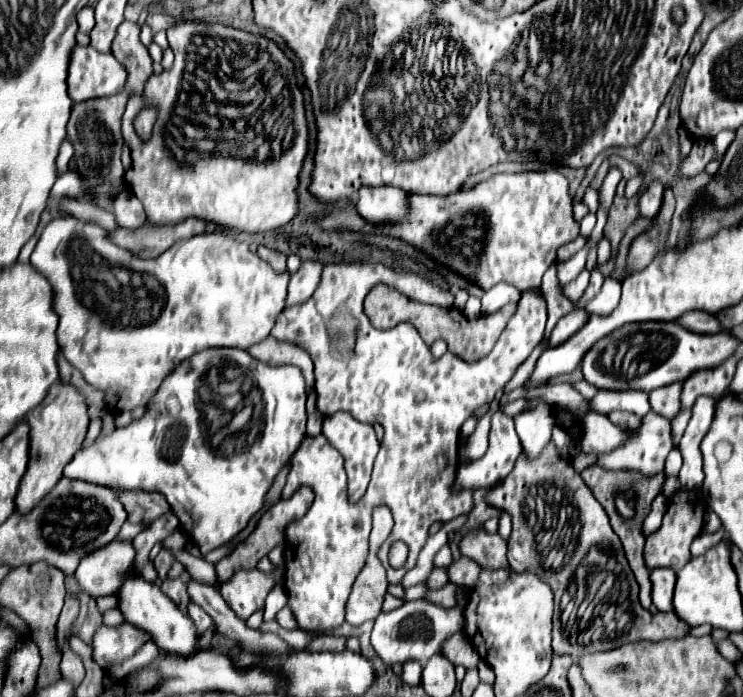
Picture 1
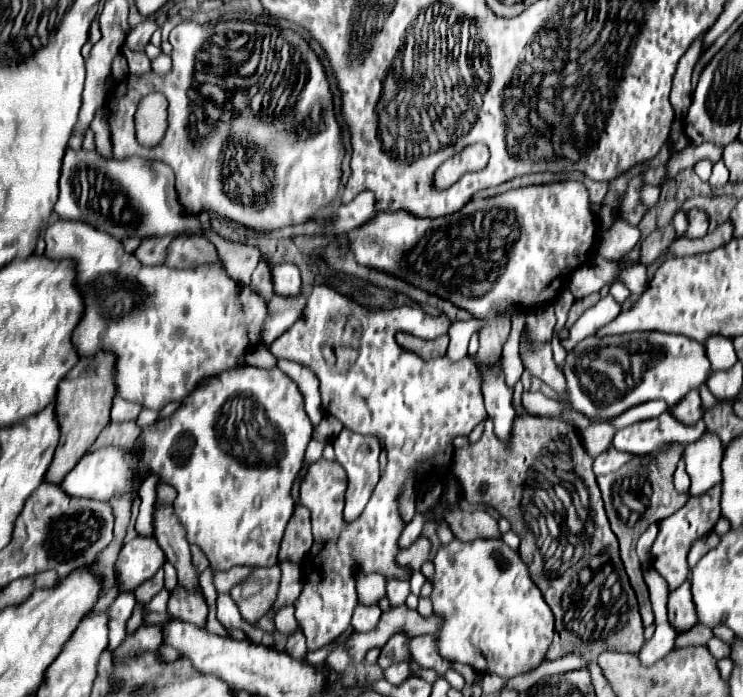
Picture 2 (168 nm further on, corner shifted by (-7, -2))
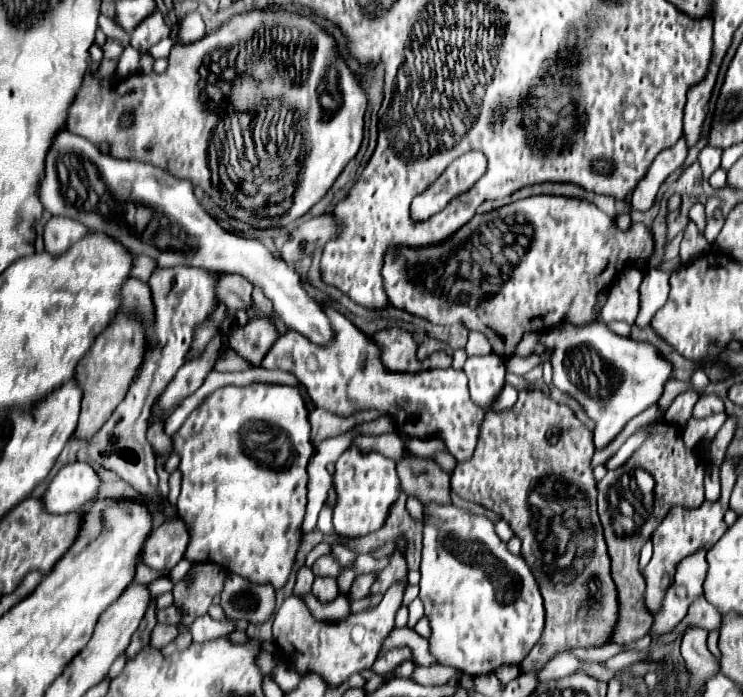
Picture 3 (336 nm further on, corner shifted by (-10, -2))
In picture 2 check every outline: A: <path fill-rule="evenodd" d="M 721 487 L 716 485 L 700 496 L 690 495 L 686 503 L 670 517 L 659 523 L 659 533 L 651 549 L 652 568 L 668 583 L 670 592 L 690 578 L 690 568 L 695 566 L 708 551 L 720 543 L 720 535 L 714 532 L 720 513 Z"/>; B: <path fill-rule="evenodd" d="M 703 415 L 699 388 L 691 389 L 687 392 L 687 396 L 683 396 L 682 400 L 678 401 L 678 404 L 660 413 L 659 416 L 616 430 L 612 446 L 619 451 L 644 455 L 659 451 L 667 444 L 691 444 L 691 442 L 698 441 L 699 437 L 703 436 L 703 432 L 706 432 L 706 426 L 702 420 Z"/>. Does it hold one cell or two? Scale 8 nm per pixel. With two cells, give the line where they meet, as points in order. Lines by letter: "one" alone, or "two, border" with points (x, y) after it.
A: two, border (713, 530), (697, 538), (690, 545), (686, 556), (689, 568)
B: two, border (668, 409), (677, 419), (685, 424), (693, 424), (697, 420), (701, 420)

